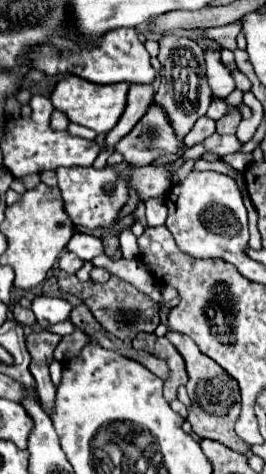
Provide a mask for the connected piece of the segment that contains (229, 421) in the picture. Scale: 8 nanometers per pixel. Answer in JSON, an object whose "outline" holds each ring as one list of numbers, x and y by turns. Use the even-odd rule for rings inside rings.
{"outline":[[168,331,166,337,174,347,178,347,178,351,182,353,182,357,186,361,186,371,190,377,186,389,192,399,192,407,188,409,188,421,192,425,192,431,200,439,204,439,204,437,214,439,214,441,246,455,250,451,250,445,246,441,242,441,234,431,234,423,238,421,238,415,240,415,238,383,214,359,206,357,188,335,178,335,176,331]]}

